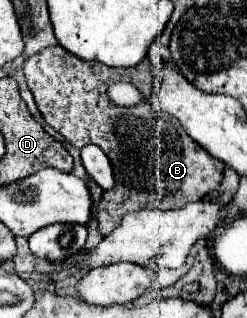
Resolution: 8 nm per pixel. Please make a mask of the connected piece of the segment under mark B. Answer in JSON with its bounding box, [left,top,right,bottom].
[24,45,224,235]

